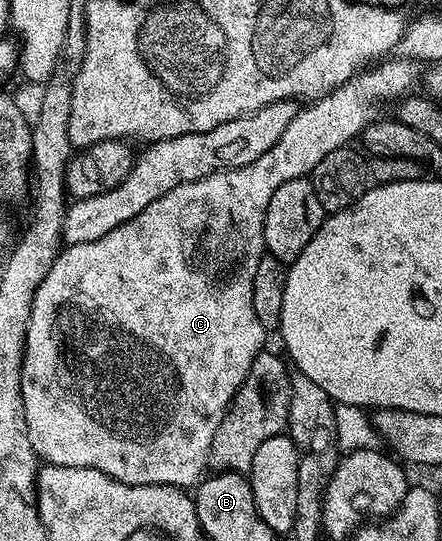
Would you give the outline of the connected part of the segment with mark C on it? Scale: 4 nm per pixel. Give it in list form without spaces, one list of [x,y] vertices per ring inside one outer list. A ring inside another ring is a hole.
[[[400,56],[390,57],[372,68],[362,69],[342,86],[336,86],[330,94],[324,94],[312,104],[306,105],[309,106],[306,110],[298,109],[291,124],[287,124],[287,129],[283,131],[283,136],[279,136],[279,140],[275,140],[275,144],[271,144],[271,148],[263,152],[259,160],[240,166],[237,170],[220,170],[195,182],[179,184],[171,192],[159,196],[159,200],[143,208],[139,216],[107,232],[107,236],[91,240],[91,244],[75,244],[61,250],[51,272],[47,272],[47,276],[35,292],[33,315],[25,333],[25,352],[21,356],[23,412],[31,444],[42,463],[98,470],[108,478],[114,478],[116,482],[128,486],[193,488],[200,483],[209,466],[211,440],[215,436],[215,428],[219,428],[225,410],[231,404],[237,389],[243,384],[255,356],[262,353],[264,346],[261,345],[267,338],[263,324],[259,324],[259,319],[255,316],[255,304],[251,304],[251,280],[255,276],[255,268],[259,268],[259,260],[266,253],[265,217],[267,204],[271,204],[271,196],[275,196],[275,188],[279,188],[279,184],[287,184],[287,180],[312,175],[313,169],[319,164],[319,160],[323,160],[323,156],[327,156],[327,152],[335,152],[341,146],[349,146],[352,138],[353,141],[360,139],[361,134],[378,117],[377,98],[381,102],[393,104],[412,95],[415,90],[413,85],[417,82],[417,70],[418,63]]]

